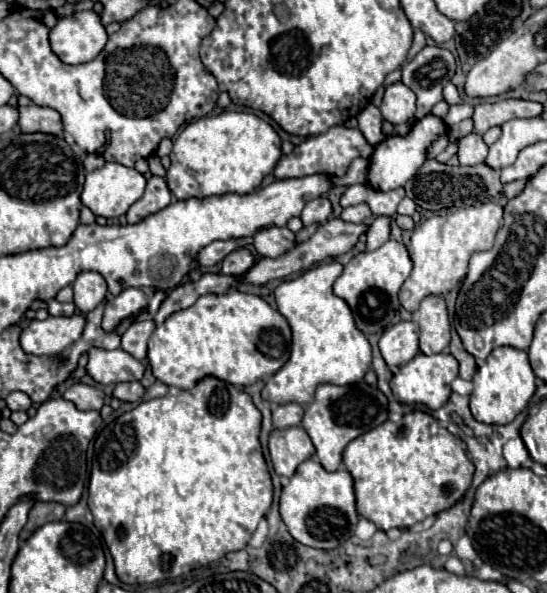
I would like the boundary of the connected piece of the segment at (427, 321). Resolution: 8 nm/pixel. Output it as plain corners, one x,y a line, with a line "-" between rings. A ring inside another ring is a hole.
429,295
421,301
419,313
419,337
433,353
443,353
445,347
449,347
449,317
447,317
447,305
441,297

